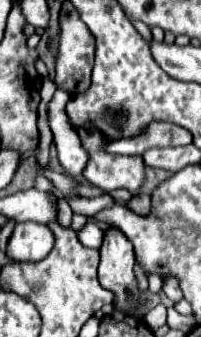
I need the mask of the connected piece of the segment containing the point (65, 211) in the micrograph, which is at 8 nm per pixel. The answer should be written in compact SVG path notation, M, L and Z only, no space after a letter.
M59 198L57 206L59 206L59 216L57 216L59 224L61 224L61 226L69 226L69 224L71 224L71 214L73 214L69 202L67 202L65 198Z

